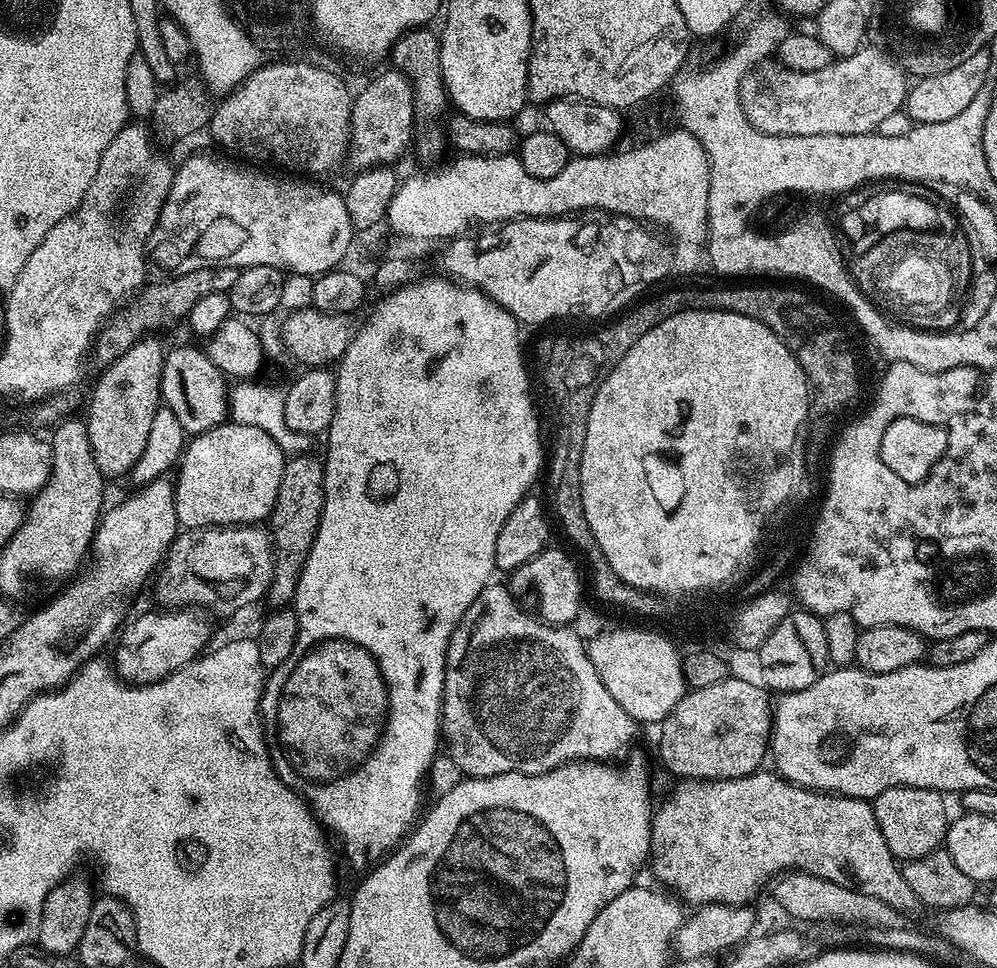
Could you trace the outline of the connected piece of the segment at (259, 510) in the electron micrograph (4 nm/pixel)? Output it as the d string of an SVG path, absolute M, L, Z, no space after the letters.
M225 422L210 430L200 432L187 441L179 459L178 471L174 476L176 485L176 518L184 528L207 528L209 526L231 526L234 524L259 525L272 515L278 486L282 486L282 470L286 453L258 426L242 426Z

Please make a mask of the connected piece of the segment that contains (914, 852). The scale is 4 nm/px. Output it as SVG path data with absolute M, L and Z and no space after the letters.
M887 788L882 794L875 796L872 809L878 822L878 830L882 830L882 838L886 840L886 846L897 861L907 862L922 858L922 854L930 854L943 845L950 823L944 800L945 797L932 788Z

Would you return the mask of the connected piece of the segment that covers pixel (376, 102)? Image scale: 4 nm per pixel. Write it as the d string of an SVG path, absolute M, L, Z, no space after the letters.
M396 69L386 70L353 99L348 164L355 171L397 163L412 138L412 126L416 123L412 83Z

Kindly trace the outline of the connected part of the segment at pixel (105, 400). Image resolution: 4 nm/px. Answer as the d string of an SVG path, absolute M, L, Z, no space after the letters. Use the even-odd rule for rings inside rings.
M154 334L144 336L107 365L90 396L84 420L87 437L96 465L106 478L131 473L142 456L154 414L161 405L161 366L166 350L157 338Z

